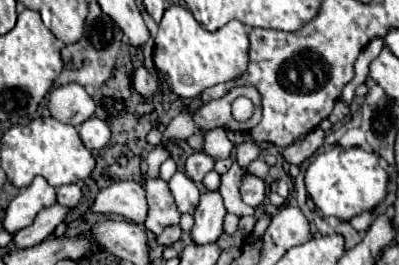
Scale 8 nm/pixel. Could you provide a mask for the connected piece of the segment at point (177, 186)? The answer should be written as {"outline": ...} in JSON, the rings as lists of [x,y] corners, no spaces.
{"outline":[[[177,170],[173,174],[173,178],[169,180],[169,188],[171,188],[173,196],[175,196],[179,212],[193,214],[197,204],[199,204],[199,188],[195,186],[195,182],[185,172]]]}

